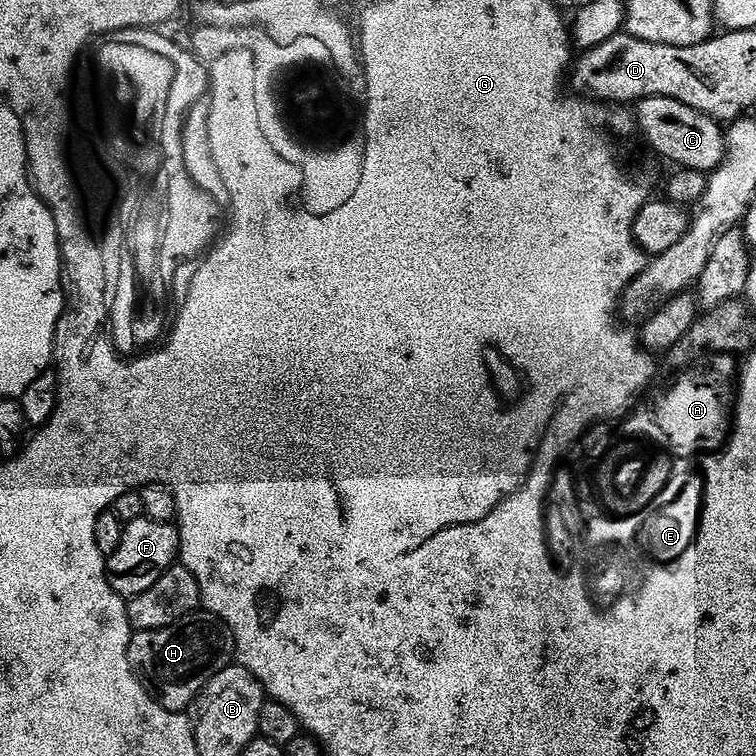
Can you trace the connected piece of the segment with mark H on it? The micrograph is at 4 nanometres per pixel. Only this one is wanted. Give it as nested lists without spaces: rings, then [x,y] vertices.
[[[204,614],[201,628],[192,623],[181,622],[172,628],[149,632],[133,631],[128,647],[133,668],[151,685],[160,703],[172,712],[191,709],[209,682],[222,670],[233,667],[238,656],[236,634],[220,617]]]

